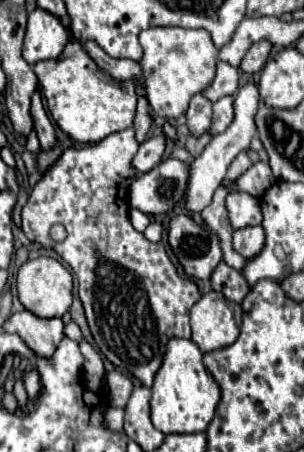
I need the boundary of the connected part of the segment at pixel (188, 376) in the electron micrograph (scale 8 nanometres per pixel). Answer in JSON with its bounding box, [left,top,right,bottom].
[152,339,220,433]

